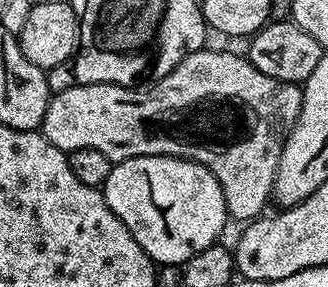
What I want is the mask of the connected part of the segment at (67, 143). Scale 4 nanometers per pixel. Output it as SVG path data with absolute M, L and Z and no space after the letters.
M201 50L182 58L166 78L143 90L117 84L78 83L73 83L71 88L60 88L46 106L42 125L44 137L66 153L98 150L113 162L135 156L179 156L181 160L193 160L218 178L228 215L233 221L257 219L272 200L282 150L302 110L304 93L299 84L281 82L278 78L270 78L270 74L262 74L262 70L254 67L243 55L208 51Z

